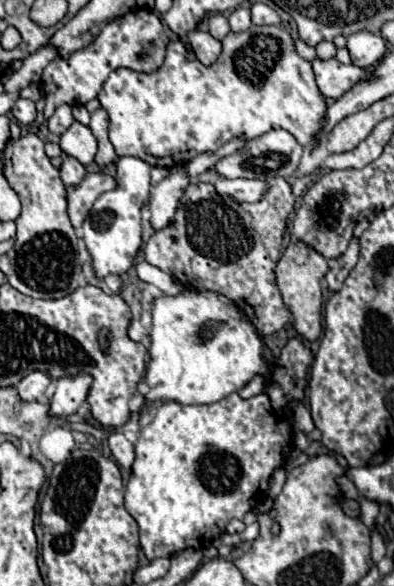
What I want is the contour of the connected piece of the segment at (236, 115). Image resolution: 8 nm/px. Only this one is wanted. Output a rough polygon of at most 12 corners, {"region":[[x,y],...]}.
{"region":[[283,26],[183,42],[97,98],[117,156],[171,168],[271,128],[311,152],[325,96]]}

